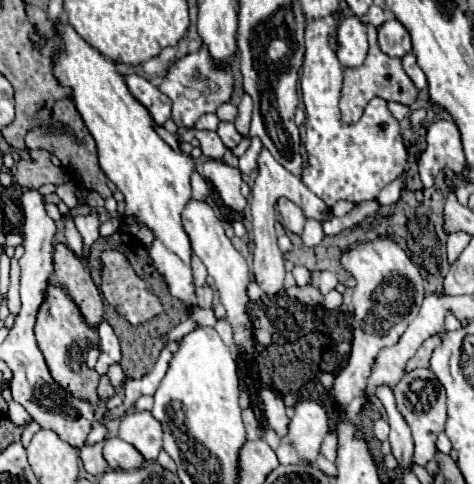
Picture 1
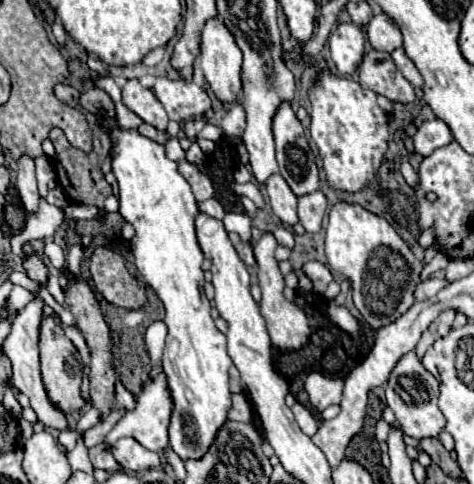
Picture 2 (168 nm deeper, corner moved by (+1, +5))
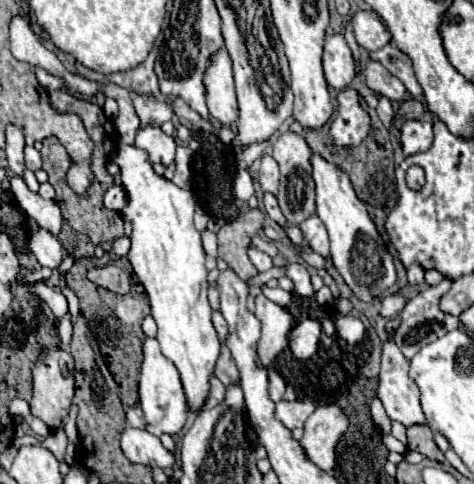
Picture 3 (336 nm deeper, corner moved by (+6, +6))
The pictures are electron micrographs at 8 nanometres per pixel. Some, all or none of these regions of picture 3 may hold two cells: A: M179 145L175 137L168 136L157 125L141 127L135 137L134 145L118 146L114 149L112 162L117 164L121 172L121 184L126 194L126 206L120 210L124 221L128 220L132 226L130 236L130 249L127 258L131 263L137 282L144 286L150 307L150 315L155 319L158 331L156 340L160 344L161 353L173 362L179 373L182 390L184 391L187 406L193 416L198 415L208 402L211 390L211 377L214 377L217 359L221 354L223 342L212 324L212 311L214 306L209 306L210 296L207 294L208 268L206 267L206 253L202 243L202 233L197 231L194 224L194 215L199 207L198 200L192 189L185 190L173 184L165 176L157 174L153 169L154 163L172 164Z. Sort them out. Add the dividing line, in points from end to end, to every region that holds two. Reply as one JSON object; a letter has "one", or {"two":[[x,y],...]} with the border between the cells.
{"A":{"two":[[133,145],[144,149],[148,154],[148,158],[153,163]]}}

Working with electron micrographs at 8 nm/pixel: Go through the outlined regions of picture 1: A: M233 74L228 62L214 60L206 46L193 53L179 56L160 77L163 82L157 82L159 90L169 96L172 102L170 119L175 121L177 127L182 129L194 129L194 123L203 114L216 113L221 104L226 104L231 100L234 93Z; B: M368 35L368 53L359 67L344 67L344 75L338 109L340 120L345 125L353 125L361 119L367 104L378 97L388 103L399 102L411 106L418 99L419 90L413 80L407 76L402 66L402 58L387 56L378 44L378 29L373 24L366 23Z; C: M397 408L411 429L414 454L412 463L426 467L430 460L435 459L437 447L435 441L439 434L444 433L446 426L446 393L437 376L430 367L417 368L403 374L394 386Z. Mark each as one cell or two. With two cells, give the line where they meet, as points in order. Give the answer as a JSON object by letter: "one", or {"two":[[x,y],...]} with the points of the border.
{"A":"one","B":"one","C":"one"}

